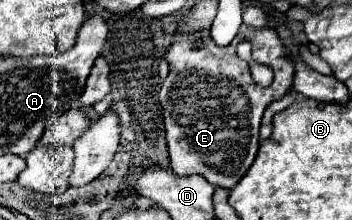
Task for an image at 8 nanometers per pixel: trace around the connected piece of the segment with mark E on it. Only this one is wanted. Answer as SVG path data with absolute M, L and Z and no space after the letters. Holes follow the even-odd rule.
M241 24L239 34L227 46L217 46L211 34L183 34L177 30L175 42L163 58L169 64L169 76L161 84L159 102L163 108L171 170L181 176L201 174L213 186L231 190L255 160L259 124L265 108L293 86L293 60L285 54L285 46L275 30L259 30L245 24ZM243 38L253 44L253 60L275 72L269 88L257 86L251 78L249 64L237 56L235 46Z

